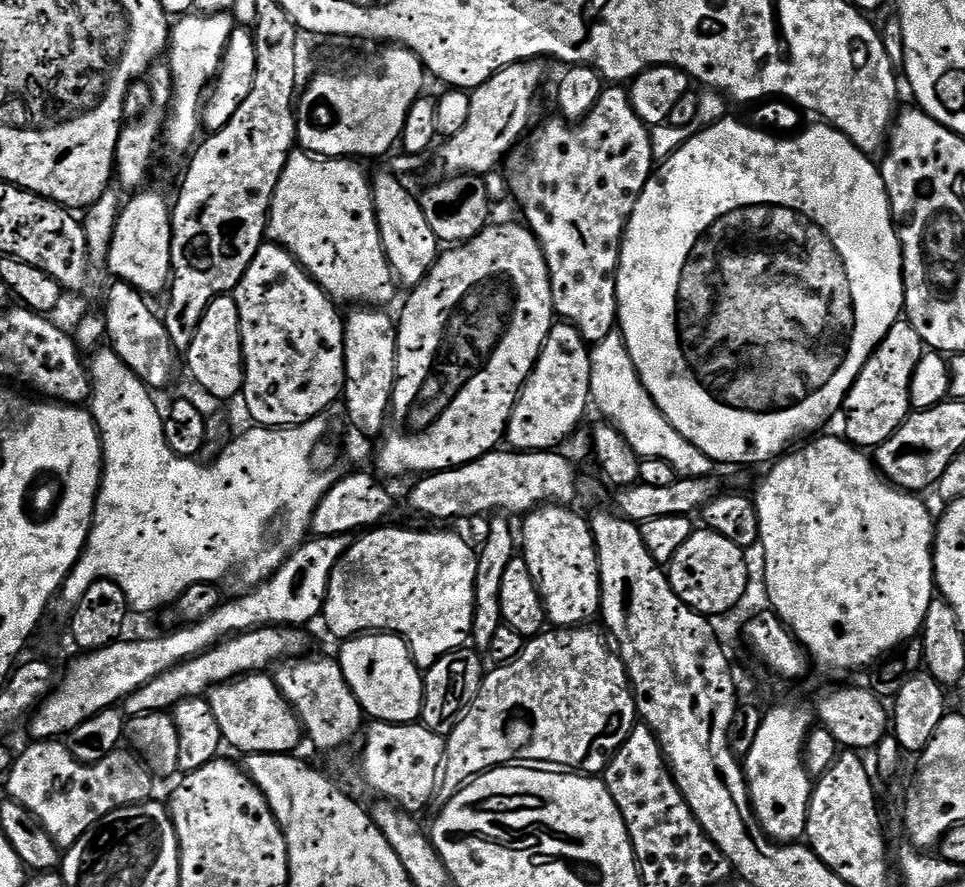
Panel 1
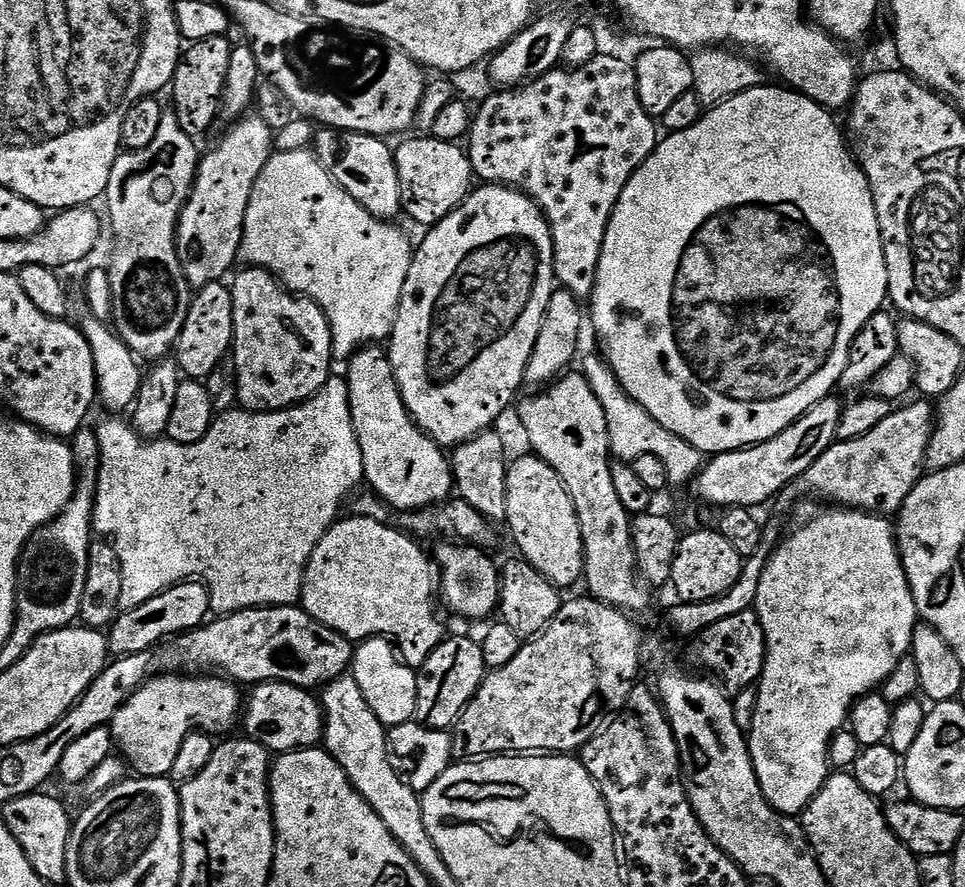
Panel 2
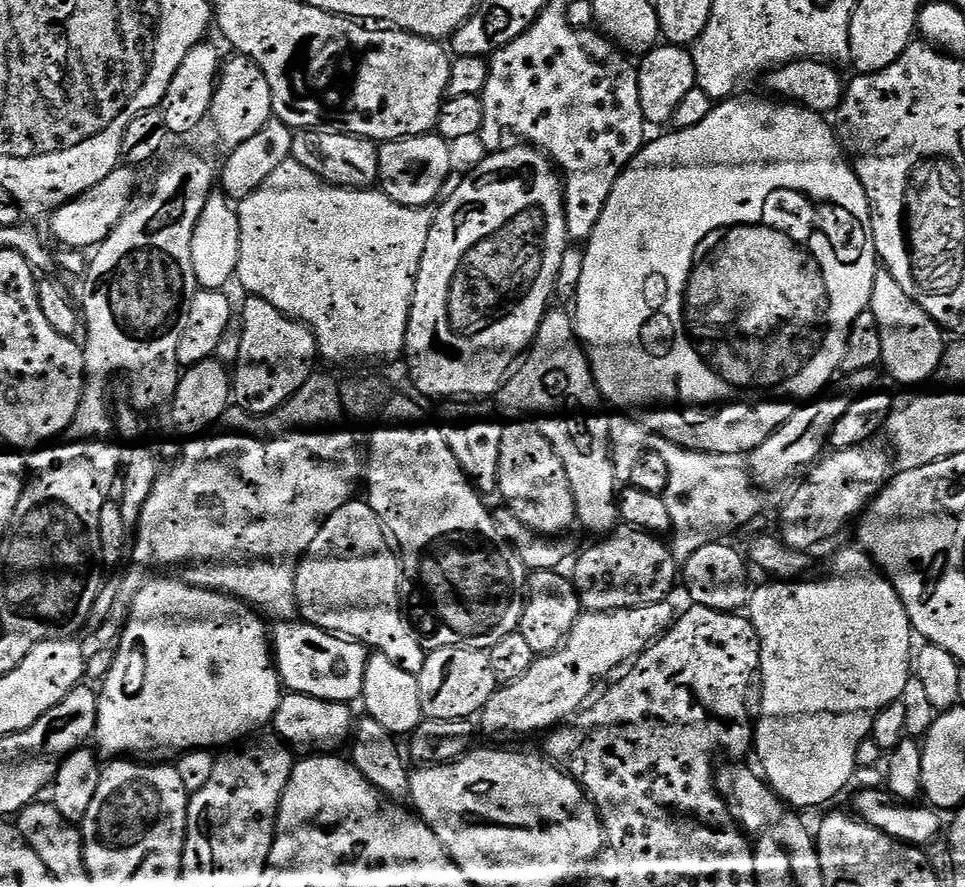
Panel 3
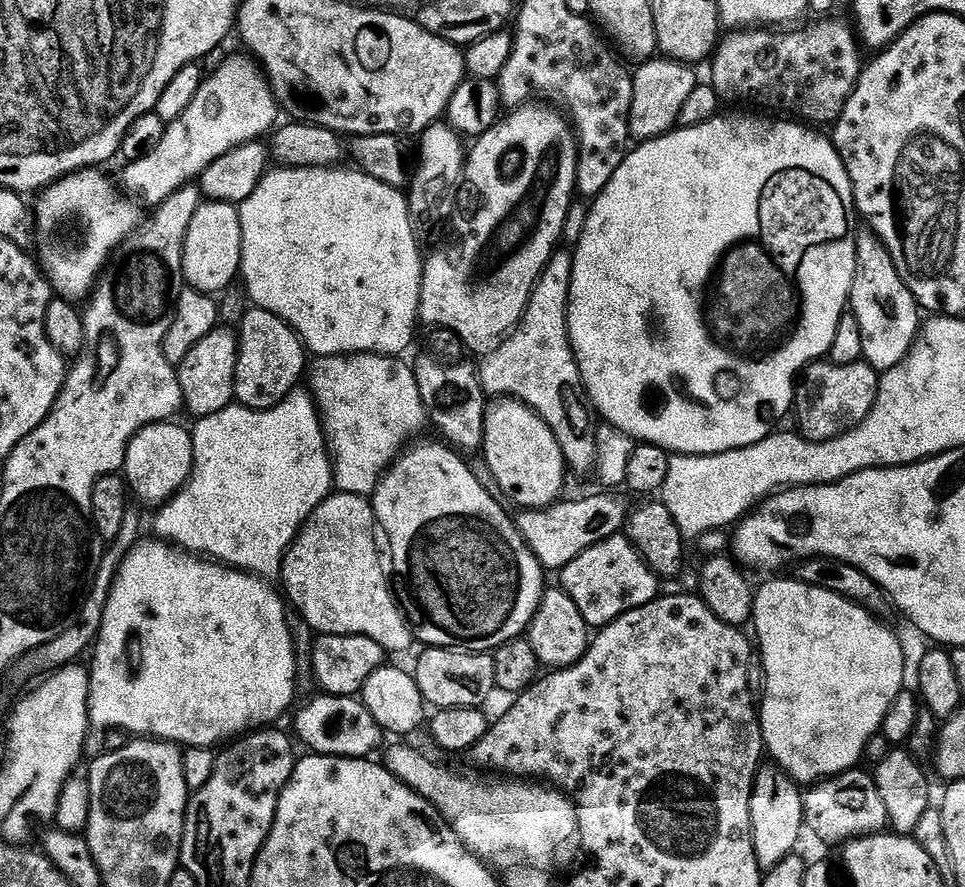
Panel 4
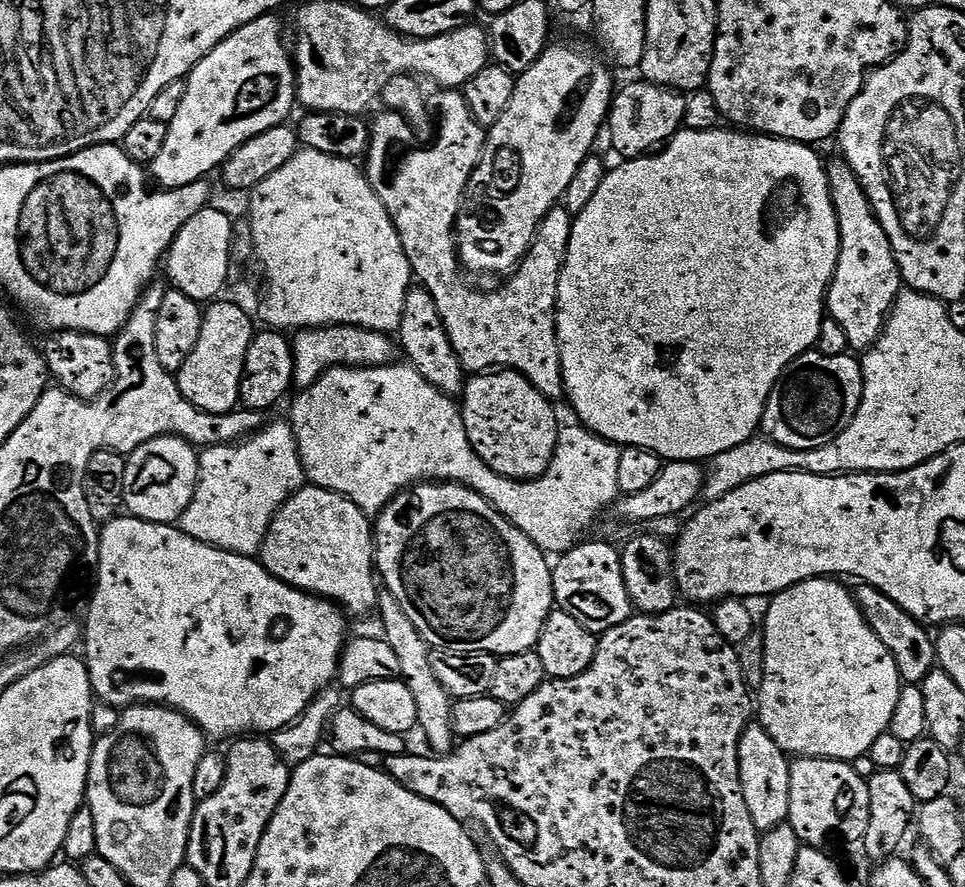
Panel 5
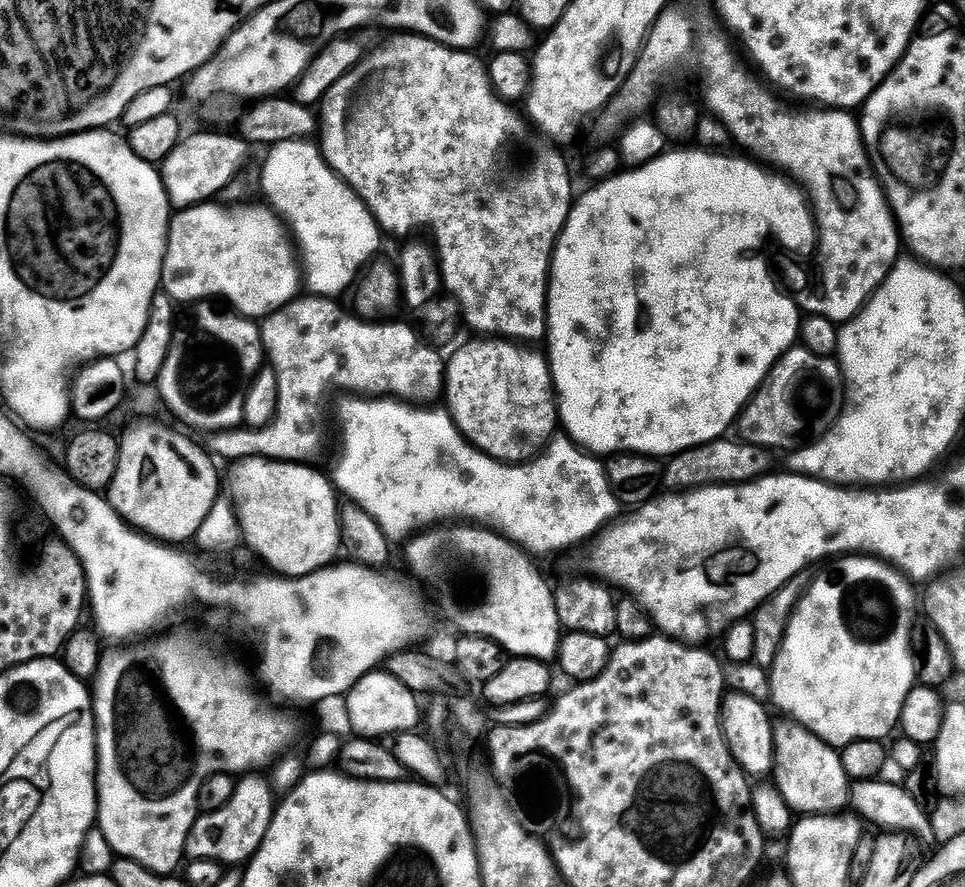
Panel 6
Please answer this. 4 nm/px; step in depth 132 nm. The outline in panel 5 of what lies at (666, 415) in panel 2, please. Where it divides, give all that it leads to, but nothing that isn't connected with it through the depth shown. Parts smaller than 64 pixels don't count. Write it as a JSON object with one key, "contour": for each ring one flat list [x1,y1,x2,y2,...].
{"contour":[[724,126,711,128,709,132,681,130,663,150,620,162,597,186,584,209,575,213,556,299,556,333,566,400,572,403,575,419,583,427,617,446,642,447,665,461,708,462,757,435,764,422,770,390,774,390,794,358,817,347,822,322,826,319,828,283,838,266,838,218,830,194,828,169,816,152,819,151,815,147,793,140,779,140,777,136,753,134,748,130,729,130]]}

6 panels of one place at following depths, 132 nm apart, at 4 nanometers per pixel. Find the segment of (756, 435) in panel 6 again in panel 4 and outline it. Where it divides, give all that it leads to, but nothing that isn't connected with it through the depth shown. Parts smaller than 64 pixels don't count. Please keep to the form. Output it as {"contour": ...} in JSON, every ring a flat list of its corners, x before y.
{"contour":[[851,310,845,311,844,317,838,322,838,330,834,330,834,342,827,354,827,359,836,364,828,364,827,359,809,364,796,385,795,427,804,439,833,440,848,429,856,428,864,421,866,414,870,414,878,398,881,373,861,362,863,354,862,330,858,327,858,318,854,318]]}

